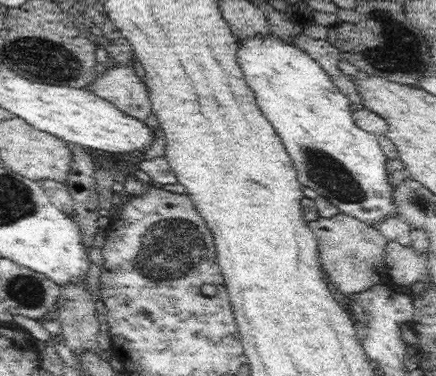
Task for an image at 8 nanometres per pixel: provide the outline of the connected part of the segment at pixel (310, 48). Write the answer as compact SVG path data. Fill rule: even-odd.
M307 35L295 37L293 45L309 54L310 58L313 58L318 64L321 64L322 68L331 77L332 82L348 96L348 100L352 104L362 106L363 102L360 93L357 90L356 92L350 92L350 86L352 86L351 77L344 75L338 67L338 62L343 58L335 46L332 46L327 40L314 40Z

